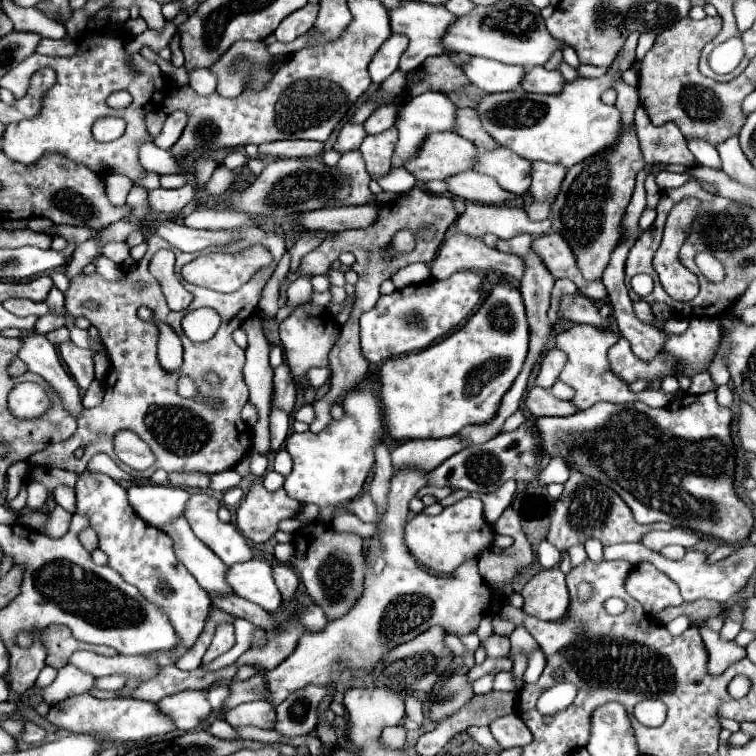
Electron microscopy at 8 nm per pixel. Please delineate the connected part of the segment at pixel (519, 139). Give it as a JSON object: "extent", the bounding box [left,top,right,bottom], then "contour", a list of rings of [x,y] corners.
{"extent":[475,56,621,168],"contour":[[[616,56],[612,66],[605,76],[595,80],[575,78],[563,84],[563,92],[557,96],[551,94],[533,94],[521,88],[511,92],[495,92],[483,96],[475,110],[477,116],[489,136],[497,140],[499,146],[511,148],[515,154],[525,156],[525,160],[543,160],[555,162],[565,168],[585,160],[587,156],[613,146],[619,128],[621,128],[621,114],[615,106],[607,106],[599,100],[601,92],[611,88],[621,56]]]}

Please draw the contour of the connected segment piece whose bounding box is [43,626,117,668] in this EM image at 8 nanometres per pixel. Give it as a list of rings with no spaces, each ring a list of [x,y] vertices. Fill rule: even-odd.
[[[49,626],[43,632],[43,642],[47,646],[47,664],[53,668],[63,668],[63,664],[67,664],[67,660],[71,658],[73,652],[77,650],[91,650],[95,654],[103,654],[103,656],[115,656],[117,652],[113,648],[107,646],[93,646],[93,644],[85,644],[79,642],[71,636],[71,630],[65,626]]]

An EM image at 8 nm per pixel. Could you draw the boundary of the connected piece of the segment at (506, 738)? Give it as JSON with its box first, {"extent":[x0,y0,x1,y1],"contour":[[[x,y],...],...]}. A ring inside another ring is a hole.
{"extent":[489,714,533,748],"contour":[[[515,714],[497,718],[493,724],[489,725],[489,728],[493,732],[493,738],[499,742],[501,748],[513,748],[513,746],[523,748],[533,740],[529,728]]]}

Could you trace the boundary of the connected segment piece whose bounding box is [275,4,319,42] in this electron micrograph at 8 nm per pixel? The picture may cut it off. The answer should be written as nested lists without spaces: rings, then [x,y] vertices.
[[[307,4],[307,6],[303,6],[301,10],[289,14],[289,16],[279,24],[279,28],[275,30],[277,40],[279,40],[279,42],[293,42],[295,38],[307,34],[307,32],[311,30],[311,26],[315,24],[317,10],[319,10],[317,4]]]

